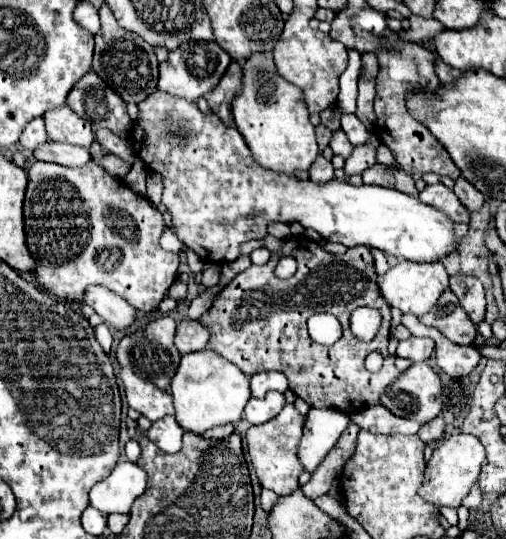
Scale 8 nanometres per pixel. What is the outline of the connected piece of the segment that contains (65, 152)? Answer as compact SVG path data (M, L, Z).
M48 141L40 145L34 153L36 159L48 161L48 163L58 163L64 167L82 167L90 163L90 151L78 145L68 145L68 143L54 143Z

